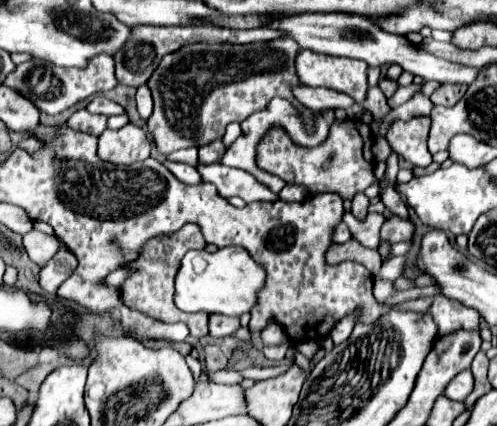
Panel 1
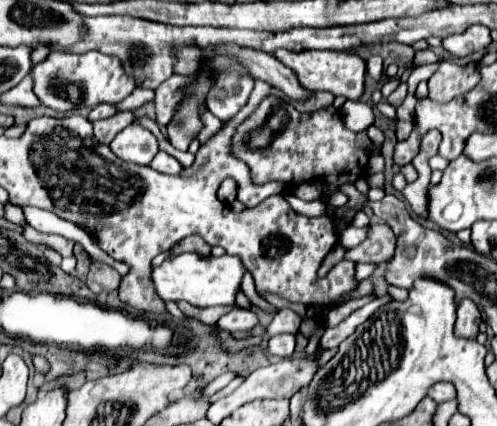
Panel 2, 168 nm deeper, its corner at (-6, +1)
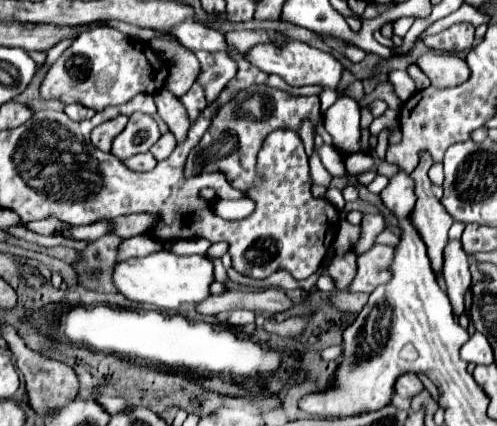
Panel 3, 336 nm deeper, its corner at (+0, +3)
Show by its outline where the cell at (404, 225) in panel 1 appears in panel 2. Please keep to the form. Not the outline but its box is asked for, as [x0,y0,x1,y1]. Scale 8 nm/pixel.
[344,224,394,264]

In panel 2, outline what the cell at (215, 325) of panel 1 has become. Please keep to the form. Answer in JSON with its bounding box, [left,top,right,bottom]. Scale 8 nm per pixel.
[218,308,258,332]

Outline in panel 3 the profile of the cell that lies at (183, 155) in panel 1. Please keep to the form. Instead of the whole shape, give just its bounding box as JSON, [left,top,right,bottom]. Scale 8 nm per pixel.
[154,88,190,140]

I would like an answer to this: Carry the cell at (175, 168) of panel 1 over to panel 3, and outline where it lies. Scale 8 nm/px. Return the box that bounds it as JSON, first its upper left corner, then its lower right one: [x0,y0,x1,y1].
[124,152,156,172]

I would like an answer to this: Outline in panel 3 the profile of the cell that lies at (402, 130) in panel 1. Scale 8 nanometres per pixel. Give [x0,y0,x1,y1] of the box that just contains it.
[410,152,452,272]

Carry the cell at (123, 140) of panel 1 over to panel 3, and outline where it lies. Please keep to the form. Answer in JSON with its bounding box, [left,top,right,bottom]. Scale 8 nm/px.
[112,112,160,160]

